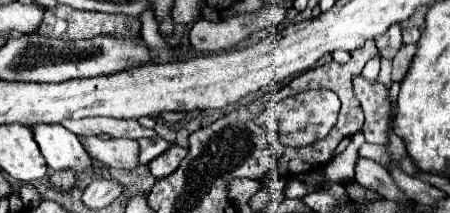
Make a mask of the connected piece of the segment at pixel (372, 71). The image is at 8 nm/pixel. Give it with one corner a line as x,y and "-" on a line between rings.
379,56
369,60
363,68
361,75
367,80
377,79
380,72
380,60

